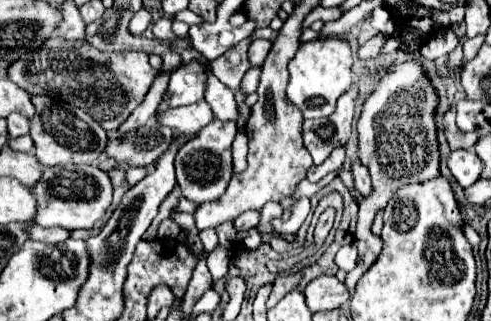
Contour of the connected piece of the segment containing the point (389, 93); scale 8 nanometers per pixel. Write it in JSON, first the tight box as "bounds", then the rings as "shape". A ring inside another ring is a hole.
{"bounds":[345,61,439,289],"shape":[[[409,61],[401,65],[393,65],[389,75],[385,75],[375,93],[365,101],[363,113],[357,123],[359,131],[359,155],[361,163],[369,169],[373,179],[373,193],[359,203],[359,221],[355,231],[355,245],[359,247],[359,259],[353,271],[347,273],[345,287],[353,289],[355,281],[377,261],[383,247],[379,238],[380,247],[371,235],[371,223],[377,209],[383,209],[393,193],[409,183],[429,181],[439,175],[439,149],[435,137],[435,105],[437,95],[427,79],[419,61]]]}

